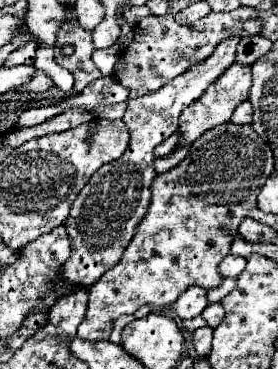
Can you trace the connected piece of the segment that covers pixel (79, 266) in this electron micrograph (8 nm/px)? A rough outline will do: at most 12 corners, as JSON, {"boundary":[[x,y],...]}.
{"boundary":[[240,37],[126,101],[130,147],[100,167],[64,225],[68,283],[122,259],[148,211],[154,147],[234,63]]}

